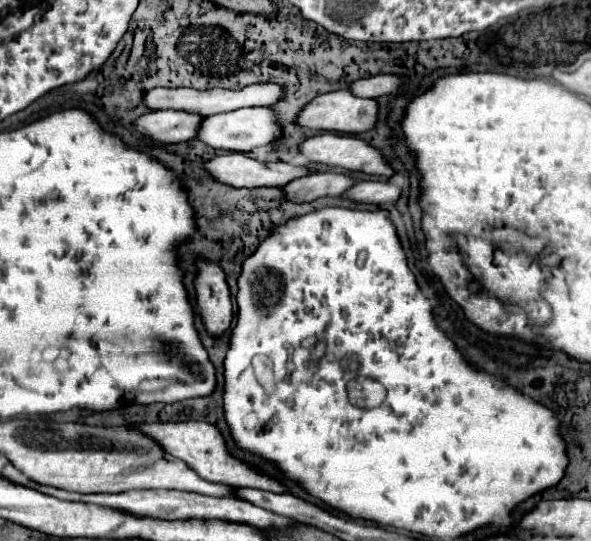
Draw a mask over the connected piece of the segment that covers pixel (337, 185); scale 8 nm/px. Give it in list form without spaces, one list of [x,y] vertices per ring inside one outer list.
[[[312,173],[292,179],[284,185],[284,195],[292,203],[310,203],[318,197],[338,197],[344,189],[352,187],[352,179],[340,173]]]

